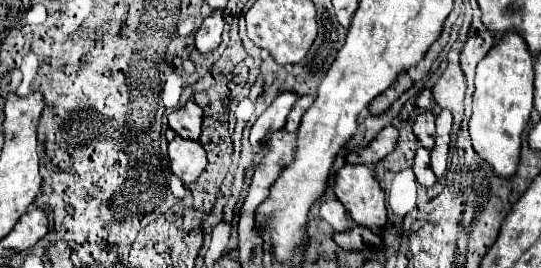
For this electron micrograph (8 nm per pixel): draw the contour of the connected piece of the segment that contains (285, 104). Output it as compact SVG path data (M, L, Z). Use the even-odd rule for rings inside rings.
M281 92L273 100L273 104L257 118L257 122L251 128L251 144L253 146L265 142L265 134L269 130L279 130L285 126L285 118L289 116L295 100L297 100L297 92Z

